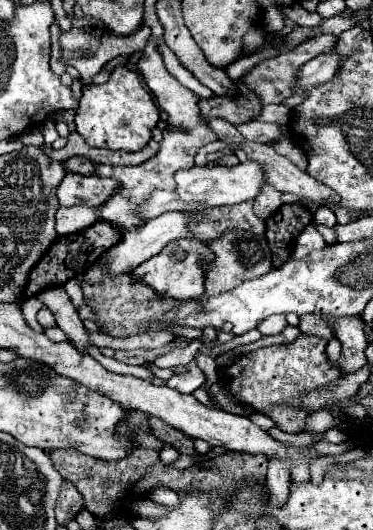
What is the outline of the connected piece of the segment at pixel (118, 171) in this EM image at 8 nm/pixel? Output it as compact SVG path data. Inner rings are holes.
M150 36L148 44L144 48L142 58L138 60L138 70L144 76L146 86L154 92L158 106L168 114L168 124L170 128L164 130L164 138L160 142L160 150L146 162L136 164L136 166L106 166L106 164L96 164L96 176L100 178L114 178L118 182L116 192L100 206L98 218L114 224L120 230L128 230L132 226L138 226L140 222L132 222L130 212L132 206L136 206L136 198L146 198L148 190L156 188L172 188L174 186L174 172L180 168L192 168L194 166L194 154L208 142L216 140L216 134L202 122L200 112L198 112L198 96L184 88L162 64L162 54L158 50L158 38Z

